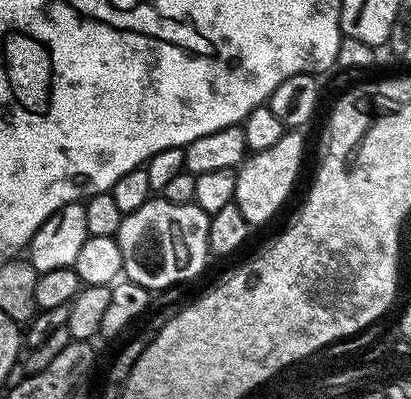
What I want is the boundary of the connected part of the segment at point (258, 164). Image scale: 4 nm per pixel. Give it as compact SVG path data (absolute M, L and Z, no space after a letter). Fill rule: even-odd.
M288 131L274 146L259 153L250 153L238 166L234 201L250 226L258 227L272 220L281 211L282 204L289 199L298 181L298 172L302 169L302 156L306 153L306 141L302 135L298 131Z

